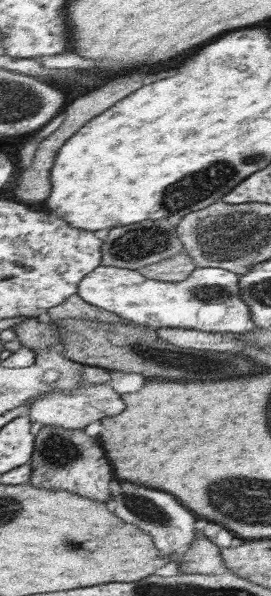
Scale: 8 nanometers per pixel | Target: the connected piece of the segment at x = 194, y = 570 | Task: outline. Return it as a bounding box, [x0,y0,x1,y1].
[178,528,224,574]

